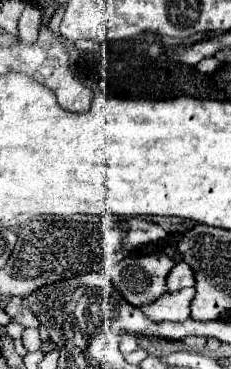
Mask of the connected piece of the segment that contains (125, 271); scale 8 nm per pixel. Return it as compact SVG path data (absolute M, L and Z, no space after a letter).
M164 252L128 256L110 268L108 280L132 306L142 306L166 292L166 274L176 262Z

